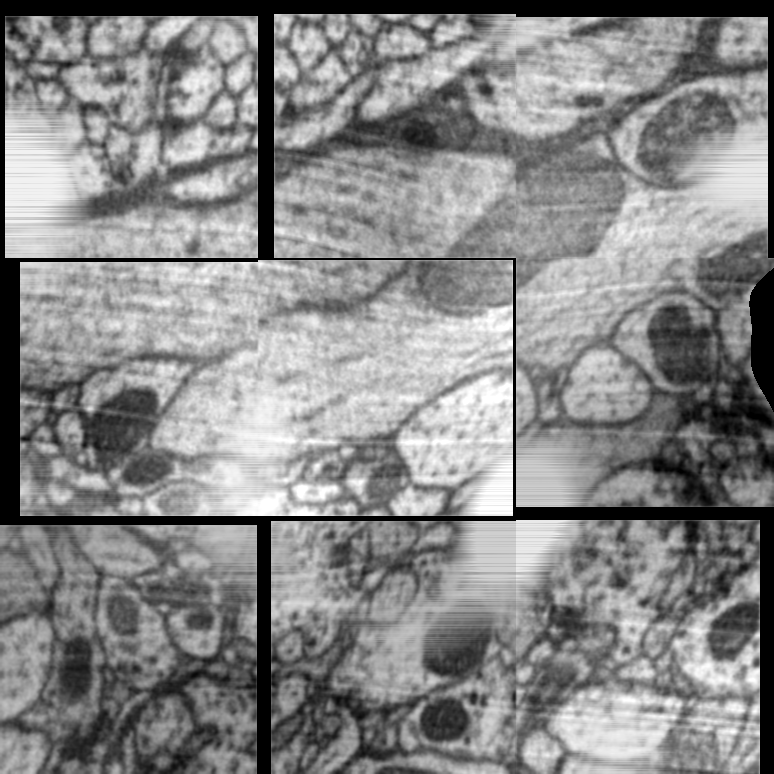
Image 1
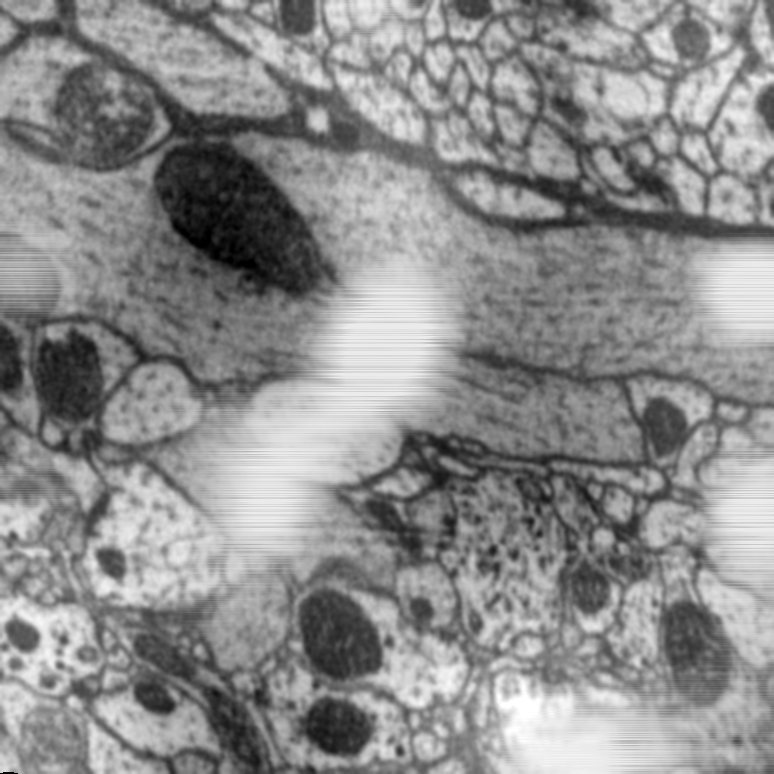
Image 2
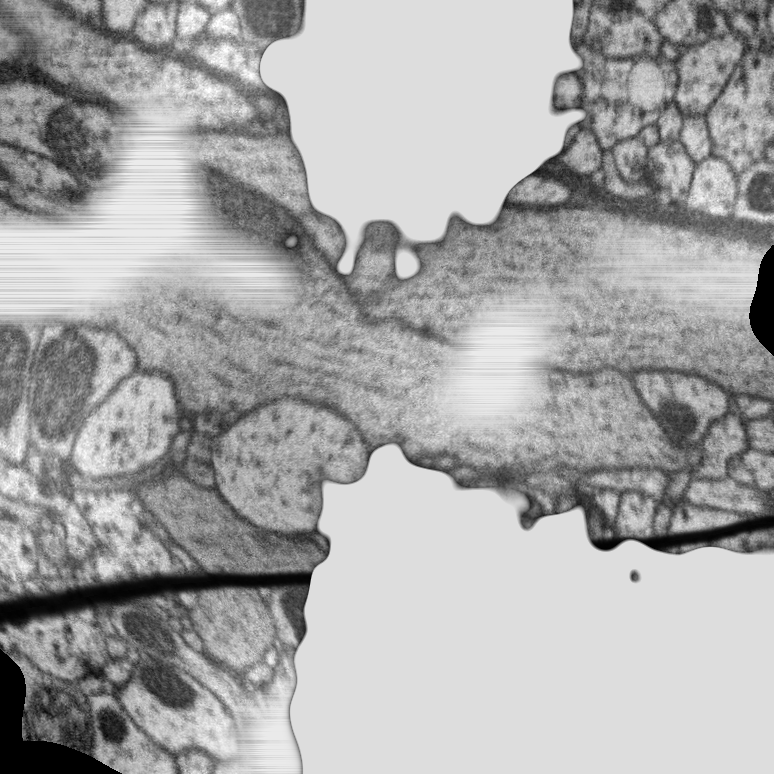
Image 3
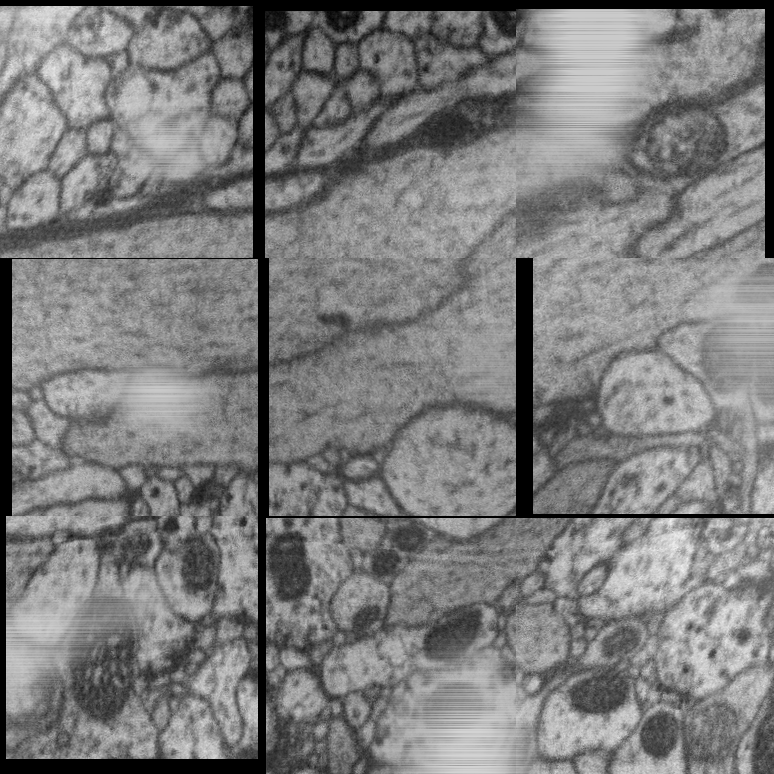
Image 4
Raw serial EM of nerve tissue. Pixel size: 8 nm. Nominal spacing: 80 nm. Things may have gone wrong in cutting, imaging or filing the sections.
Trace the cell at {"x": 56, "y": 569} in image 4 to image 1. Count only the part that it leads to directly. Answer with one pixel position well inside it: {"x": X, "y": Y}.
{"x": 6, "y": 678}

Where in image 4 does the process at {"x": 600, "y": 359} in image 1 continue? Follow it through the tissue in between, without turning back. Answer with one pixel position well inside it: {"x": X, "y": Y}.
{"x": 642, "y": 394}

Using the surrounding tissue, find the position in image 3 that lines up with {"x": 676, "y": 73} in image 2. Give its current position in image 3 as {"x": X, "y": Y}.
{"x": 690, "y": 55}

